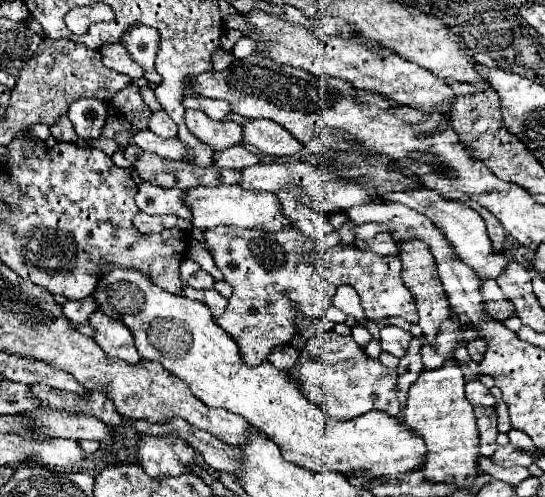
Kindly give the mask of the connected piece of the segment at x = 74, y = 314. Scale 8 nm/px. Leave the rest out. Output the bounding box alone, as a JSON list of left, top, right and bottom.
[62,296,98,324]

